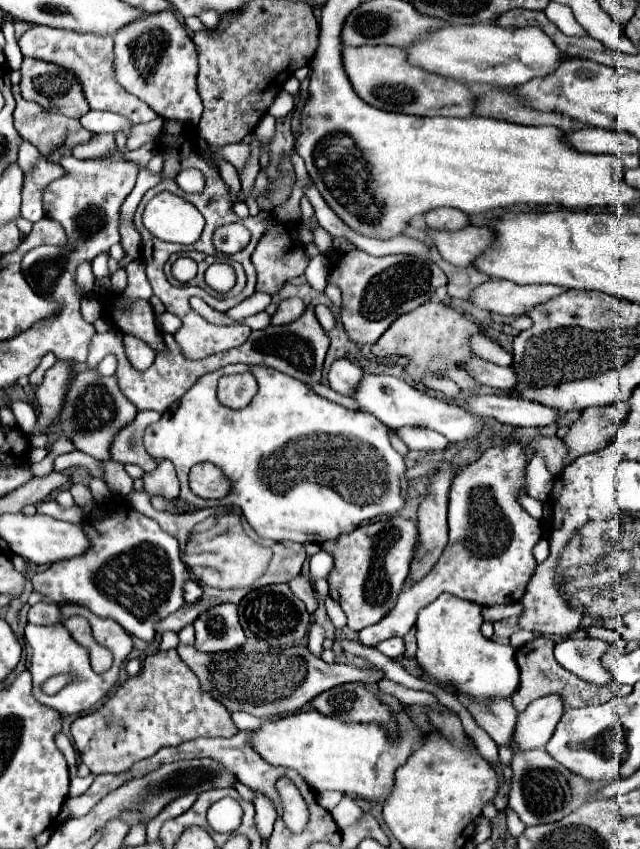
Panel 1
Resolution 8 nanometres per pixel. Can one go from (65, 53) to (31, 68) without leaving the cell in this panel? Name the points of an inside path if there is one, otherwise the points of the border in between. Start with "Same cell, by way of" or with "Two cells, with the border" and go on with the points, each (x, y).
Two cells, with the border (23, 57), (53, 62), (58, 66), (70, 69), (71, 72), (75, 72), (80, 84), (83, 86), (86, 100), (91, 109)

